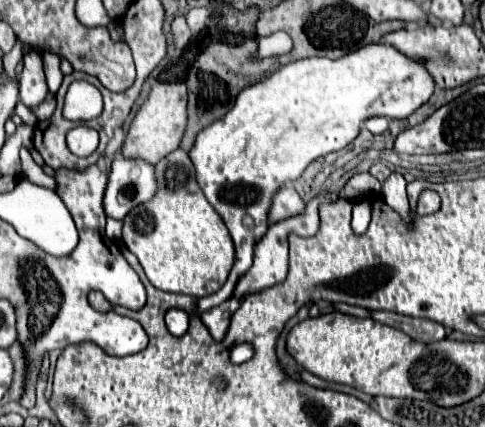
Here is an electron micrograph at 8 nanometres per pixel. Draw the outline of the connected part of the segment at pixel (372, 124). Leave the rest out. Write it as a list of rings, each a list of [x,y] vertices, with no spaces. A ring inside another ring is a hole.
[[[372,117],[372,119],[368,119],[366,123],[366,129],[370,131],[370,133],[384,133],[386,129],[388,129],[388,119],[386,117]]]

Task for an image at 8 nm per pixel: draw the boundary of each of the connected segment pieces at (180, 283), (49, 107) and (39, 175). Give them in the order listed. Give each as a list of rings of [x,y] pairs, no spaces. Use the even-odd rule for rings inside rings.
[[[184,149],[172,151],[164,161],[156,165],[156,175],[160,177],[160,191],[156,197],[144,205],[138,205],[124,217],[124,233],[122,239],[126,247],[138,257],[140,265],[144,267],[146,277],[156,289],[172,291],[172,293],[186,293],[194,297],[204,297],[216,293],[228,279],[230,269],[234,267],[234,243],[230,239],[230,231],[220,219],[218,211],[208,203],[204,197],[198,181],[194,163]]]
[[[50,93],[50,95],[46,97],[46,101],[40,103],[40,105],[38,105],[36,109],[32,109],[32,111],[36,113],[36,117],[38,117],[40,121],[48,121],[48,119],[52,117],[54,109],[56,109],[56,99],[54,99],[54,95]]]
[[[21,148],[20,150],[21,159],[21,174],[29,181],[42,185],[52,190],[56,190],[57,184],[53,177],[44,173],[43,169],[35,163],[29,150]]]

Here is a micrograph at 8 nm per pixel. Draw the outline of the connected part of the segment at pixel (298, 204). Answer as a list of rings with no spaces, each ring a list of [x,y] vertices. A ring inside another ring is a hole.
[[[288,183],[288,185],[284,185],[284,189],[280,189],[280,193],[276,193],[276,197],[272,201],[272,209],[270,209],[268,219],[270,219],[270,223],[278,223],[278,221],[284,221],[288,217],[302,215],[304,209],[306,209],[304,199]]]

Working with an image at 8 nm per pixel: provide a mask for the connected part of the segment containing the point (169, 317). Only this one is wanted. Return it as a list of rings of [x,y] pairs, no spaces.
[[[170,309],[166,313],[166,327],[172,335],[184,335],[188,329],[188,313],[184,313],[182,309]]]

